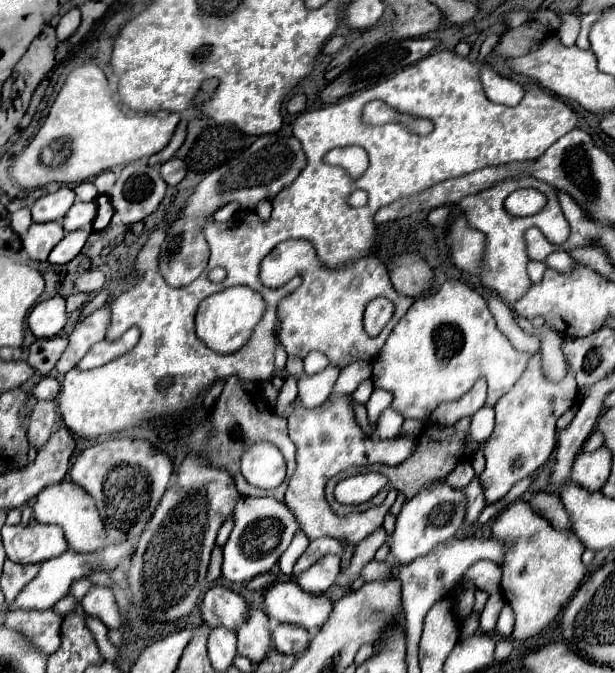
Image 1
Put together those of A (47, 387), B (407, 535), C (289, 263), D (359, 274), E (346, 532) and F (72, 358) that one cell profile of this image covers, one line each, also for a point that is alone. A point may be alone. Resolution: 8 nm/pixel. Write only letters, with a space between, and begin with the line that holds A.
A
B
C D
E
F

